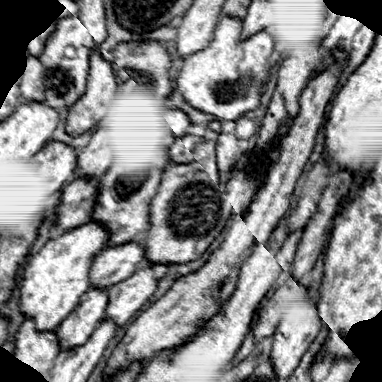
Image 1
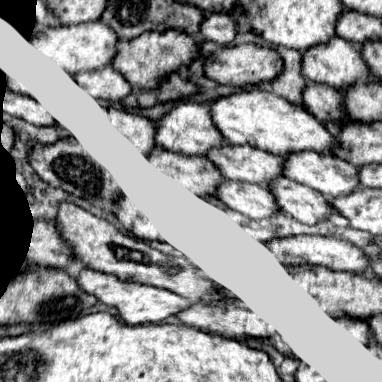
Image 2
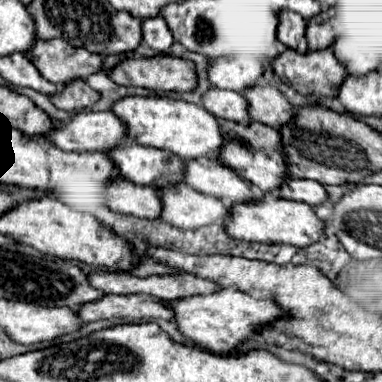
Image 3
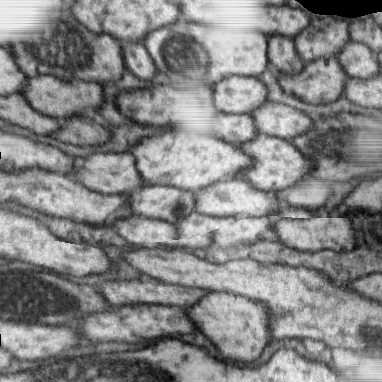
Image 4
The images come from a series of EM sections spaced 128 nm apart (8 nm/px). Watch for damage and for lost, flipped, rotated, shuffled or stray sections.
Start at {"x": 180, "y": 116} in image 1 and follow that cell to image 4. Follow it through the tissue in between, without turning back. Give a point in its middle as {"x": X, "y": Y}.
{"x": 311, "y": 194}

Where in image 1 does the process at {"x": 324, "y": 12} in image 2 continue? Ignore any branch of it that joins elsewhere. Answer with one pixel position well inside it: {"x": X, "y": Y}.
{"x": 11, "y": 145}

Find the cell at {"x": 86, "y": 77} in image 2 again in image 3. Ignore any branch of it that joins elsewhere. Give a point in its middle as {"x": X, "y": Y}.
{"x": 18, "y": 69}

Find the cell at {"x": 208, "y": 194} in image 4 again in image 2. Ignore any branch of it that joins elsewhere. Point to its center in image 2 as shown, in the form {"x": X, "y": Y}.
{"x": 331, "y": 177}

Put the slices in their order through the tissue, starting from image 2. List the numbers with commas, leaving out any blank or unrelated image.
2, 4, 3, 1

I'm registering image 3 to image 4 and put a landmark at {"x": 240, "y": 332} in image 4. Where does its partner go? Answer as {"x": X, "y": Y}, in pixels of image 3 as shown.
{"x": 191, "y": 315}

